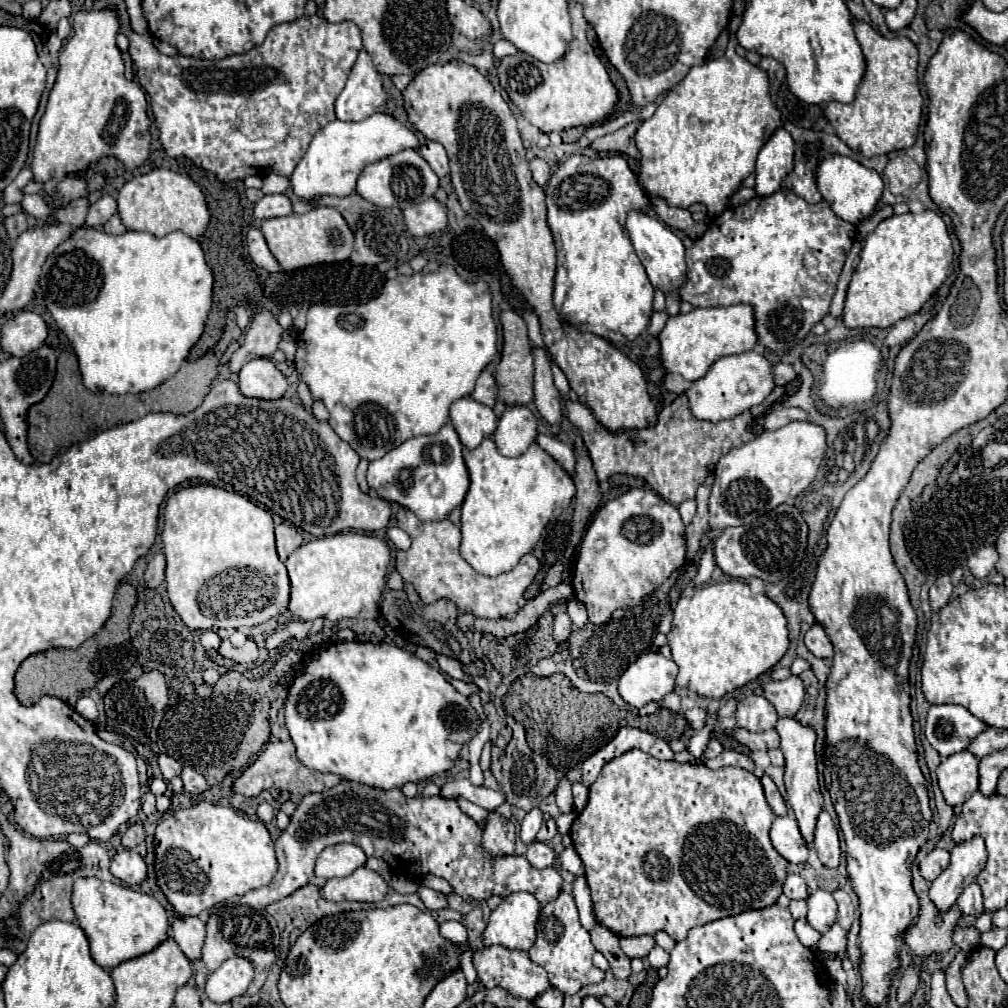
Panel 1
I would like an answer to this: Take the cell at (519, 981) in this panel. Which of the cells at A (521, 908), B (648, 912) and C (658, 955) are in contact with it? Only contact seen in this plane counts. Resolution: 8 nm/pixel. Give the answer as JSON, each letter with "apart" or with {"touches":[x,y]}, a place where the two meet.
{"A":{"touches":[506,947]},"B":"apart","C":"apart"}

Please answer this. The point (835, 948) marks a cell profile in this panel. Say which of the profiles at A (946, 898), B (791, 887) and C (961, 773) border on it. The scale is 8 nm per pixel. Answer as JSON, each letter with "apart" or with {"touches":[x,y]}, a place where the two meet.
{"A":"apart","B":"apart","C":"apart"}

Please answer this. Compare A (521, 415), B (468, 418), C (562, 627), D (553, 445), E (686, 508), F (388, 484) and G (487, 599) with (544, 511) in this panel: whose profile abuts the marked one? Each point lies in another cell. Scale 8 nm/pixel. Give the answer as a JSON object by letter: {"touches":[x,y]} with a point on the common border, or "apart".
{"A":{"touches":[506,455]},"B":{"touches":[479,444]},"C":"apart","D":{"touches":[553,457]},"E":"apart","F":{"touches":[467,477]},"G":{"touches":[478,571]}}

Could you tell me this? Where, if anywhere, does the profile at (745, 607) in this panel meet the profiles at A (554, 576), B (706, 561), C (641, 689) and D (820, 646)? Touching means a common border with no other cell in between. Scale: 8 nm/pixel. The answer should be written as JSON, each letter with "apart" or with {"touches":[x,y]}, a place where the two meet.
{"A":"apart","B":{"touches":[703,584]},"C":{"touches":[677,672]},"D":"apart"}

